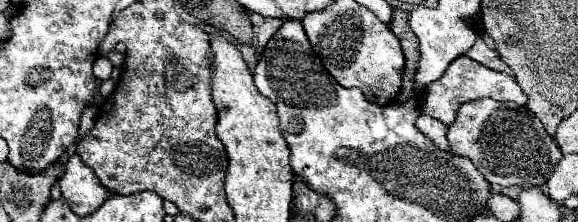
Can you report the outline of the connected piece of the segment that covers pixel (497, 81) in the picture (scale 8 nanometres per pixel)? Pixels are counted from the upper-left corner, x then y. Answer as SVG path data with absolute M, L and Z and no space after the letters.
M459 56L449 64L449 68L445 70L445 74L439 80L435 80L427 86L425 102L423 102L421 110L427 116L433 116L449 126L455 120L455 112L457 112L459 104L475 100L475 98L493 98L499 102L517 102L519 106L527 104L527 96L523 94L521 86L517 84L517 80L513 76L485 68L483 64L471 60L469 56Z

